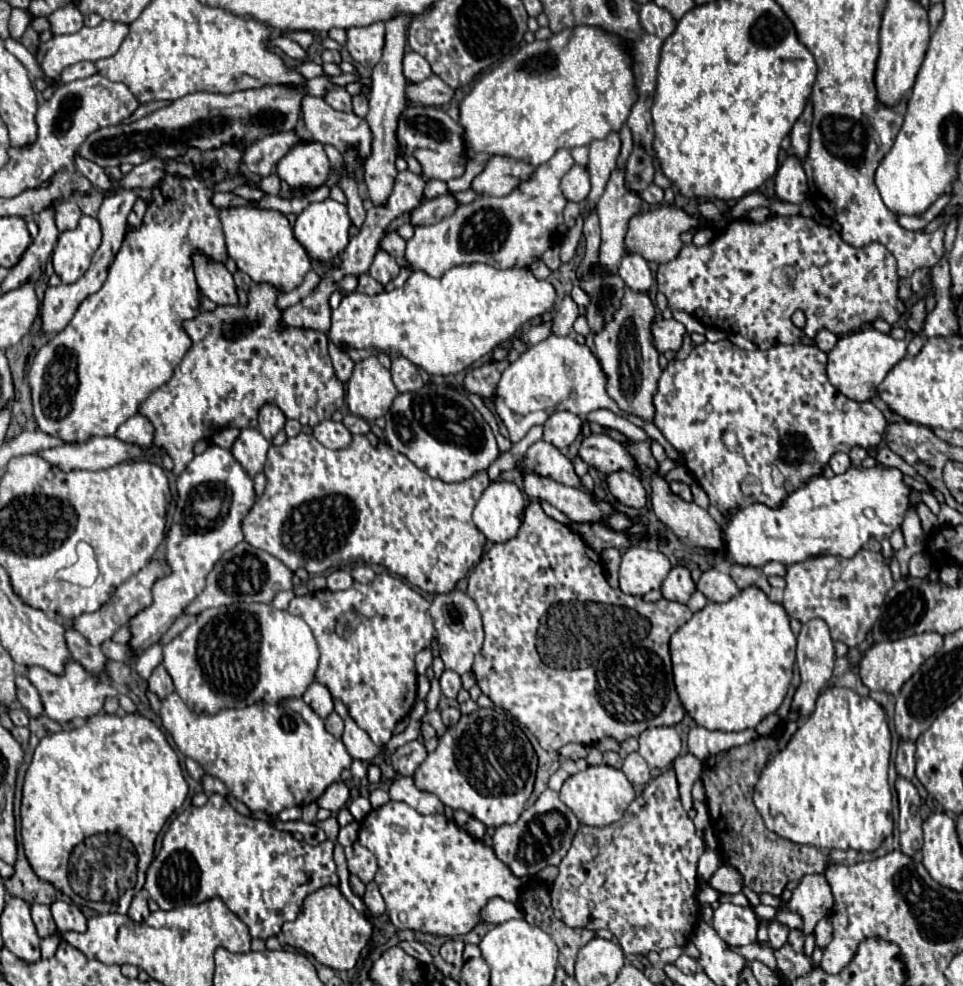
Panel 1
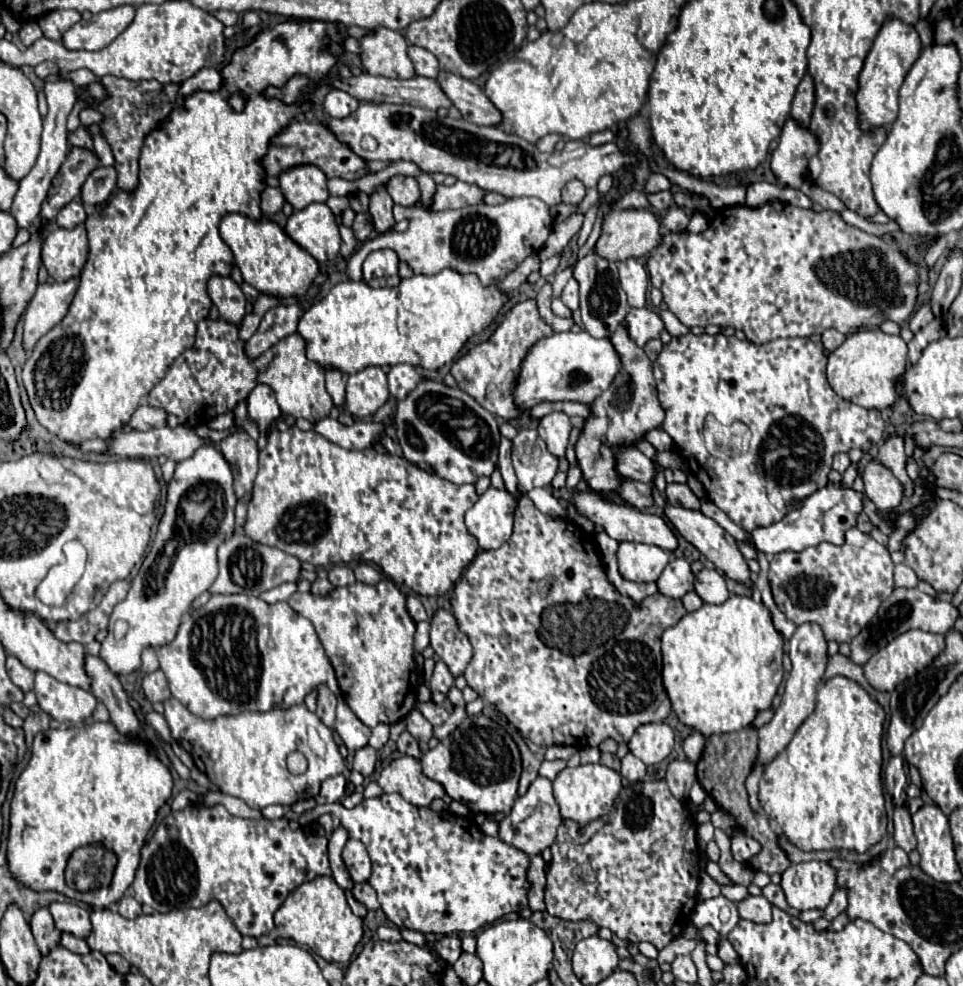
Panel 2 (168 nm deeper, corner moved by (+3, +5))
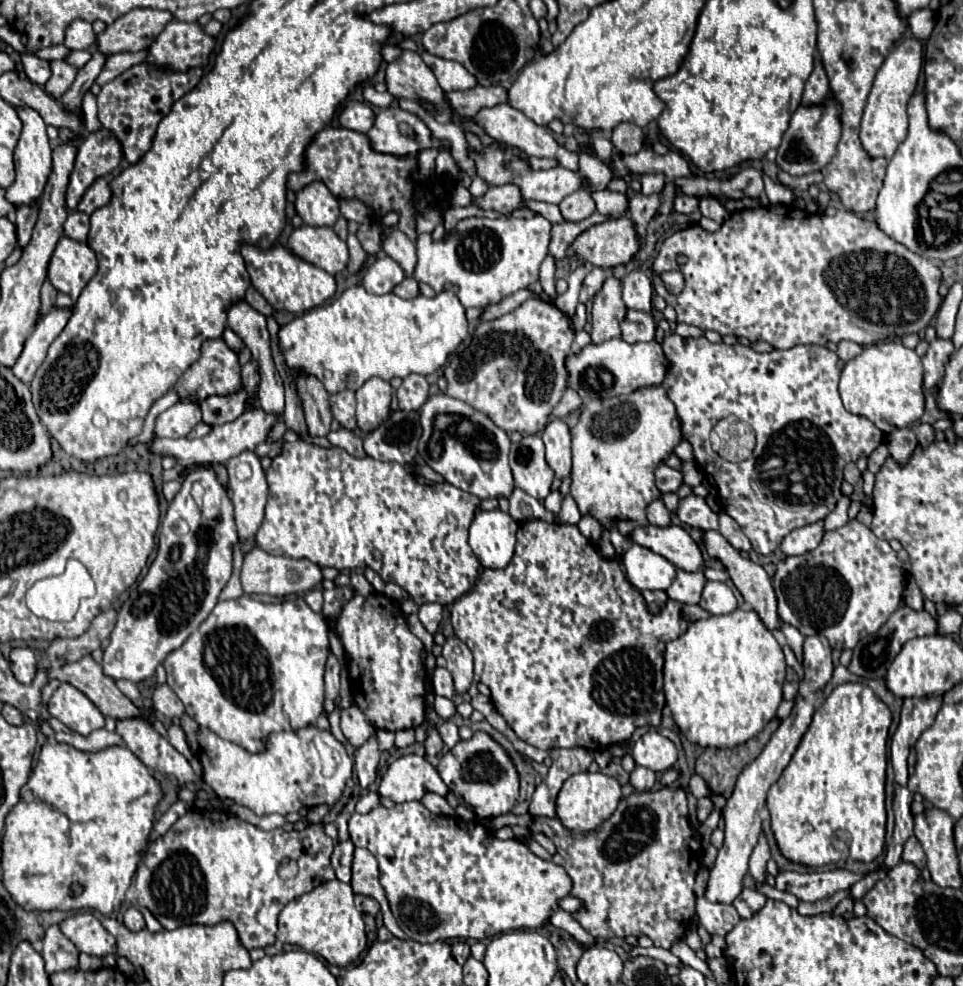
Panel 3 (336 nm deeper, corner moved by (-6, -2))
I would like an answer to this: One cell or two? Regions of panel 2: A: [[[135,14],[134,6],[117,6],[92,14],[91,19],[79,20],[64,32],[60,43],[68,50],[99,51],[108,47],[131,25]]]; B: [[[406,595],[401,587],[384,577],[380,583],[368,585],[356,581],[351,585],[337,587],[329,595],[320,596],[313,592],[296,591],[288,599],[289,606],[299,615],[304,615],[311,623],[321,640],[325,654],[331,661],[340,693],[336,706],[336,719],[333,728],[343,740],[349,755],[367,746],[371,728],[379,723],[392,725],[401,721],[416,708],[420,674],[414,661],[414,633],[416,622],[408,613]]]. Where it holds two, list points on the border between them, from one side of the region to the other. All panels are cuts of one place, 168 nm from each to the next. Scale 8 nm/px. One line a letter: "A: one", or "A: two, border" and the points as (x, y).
A: one
B: two, border (341, 696), (350, 710), (370, 728)

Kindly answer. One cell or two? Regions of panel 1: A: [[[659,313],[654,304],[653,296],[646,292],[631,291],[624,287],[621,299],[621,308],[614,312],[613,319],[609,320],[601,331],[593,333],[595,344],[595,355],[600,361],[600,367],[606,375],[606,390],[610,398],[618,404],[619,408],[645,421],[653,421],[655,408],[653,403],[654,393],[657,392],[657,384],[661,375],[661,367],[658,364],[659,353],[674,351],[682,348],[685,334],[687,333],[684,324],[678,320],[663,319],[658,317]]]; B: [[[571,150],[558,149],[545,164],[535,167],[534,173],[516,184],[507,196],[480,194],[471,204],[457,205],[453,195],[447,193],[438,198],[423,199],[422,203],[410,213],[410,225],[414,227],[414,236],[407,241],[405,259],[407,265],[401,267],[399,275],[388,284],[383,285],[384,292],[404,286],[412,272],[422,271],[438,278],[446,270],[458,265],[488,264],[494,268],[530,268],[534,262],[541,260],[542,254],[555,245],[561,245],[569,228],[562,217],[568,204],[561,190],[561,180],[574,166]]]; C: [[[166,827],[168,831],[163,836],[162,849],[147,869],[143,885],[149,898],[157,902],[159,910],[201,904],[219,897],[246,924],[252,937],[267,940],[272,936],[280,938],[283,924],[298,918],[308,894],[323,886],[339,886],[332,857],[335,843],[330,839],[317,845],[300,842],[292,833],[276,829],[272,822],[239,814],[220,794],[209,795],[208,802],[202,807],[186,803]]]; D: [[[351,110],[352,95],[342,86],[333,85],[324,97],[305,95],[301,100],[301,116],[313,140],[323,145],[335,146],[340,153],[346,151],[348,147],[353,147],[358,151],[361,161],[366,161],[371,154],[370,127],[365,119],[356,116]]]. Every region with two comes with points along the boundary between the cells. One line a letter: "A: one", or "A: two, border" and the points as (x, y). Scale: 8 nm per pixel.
A: two, border (658, 317), (650, 325), (650, 336), (658, 353)
B: two, border (457, 205), (451, 213), (434, 223), (414, 227)
C: one
D: two, border (323, 97), (333, 109), (351, 111)

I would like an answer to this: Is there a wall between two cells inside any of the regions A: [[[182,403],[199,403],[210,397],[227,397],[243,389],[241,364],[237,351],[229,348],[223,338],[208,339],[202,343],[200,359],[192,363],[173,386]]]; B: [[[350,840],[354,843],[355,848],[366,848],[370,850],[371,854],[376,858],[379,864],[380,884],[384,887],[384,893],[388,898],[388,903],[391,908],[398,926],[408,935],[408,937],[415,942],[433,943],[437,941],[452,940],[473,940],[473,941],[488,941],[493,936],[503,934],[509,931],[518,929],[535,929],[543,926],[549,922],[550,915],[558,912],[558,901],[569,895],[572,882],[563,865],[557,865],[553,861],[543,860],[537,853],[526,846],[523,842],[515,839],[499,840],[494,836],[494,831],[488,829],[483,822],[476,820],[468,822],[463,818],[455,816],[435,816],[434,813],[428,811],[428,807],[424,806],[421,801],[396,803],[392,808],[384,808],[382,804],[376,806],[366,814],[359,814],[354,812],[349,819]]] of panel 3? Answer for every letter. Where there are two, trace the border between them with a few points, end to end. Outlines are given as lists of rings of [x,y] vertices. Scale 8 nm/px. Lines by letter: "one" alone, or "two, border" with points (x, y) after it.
A: one
B: one

